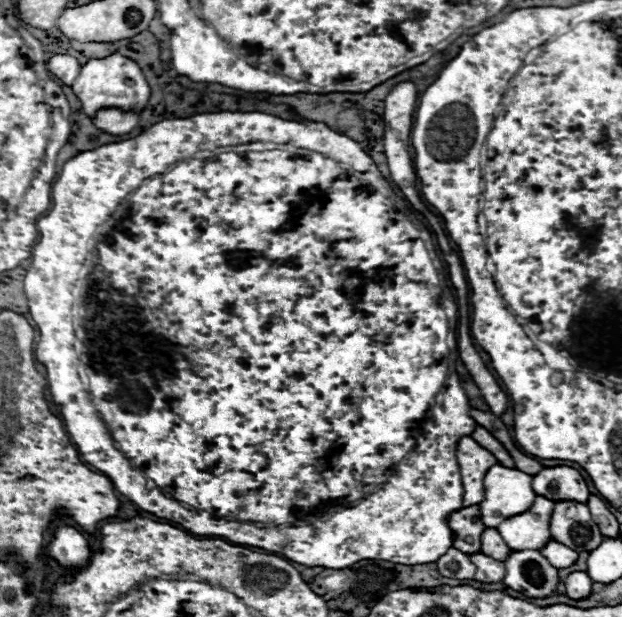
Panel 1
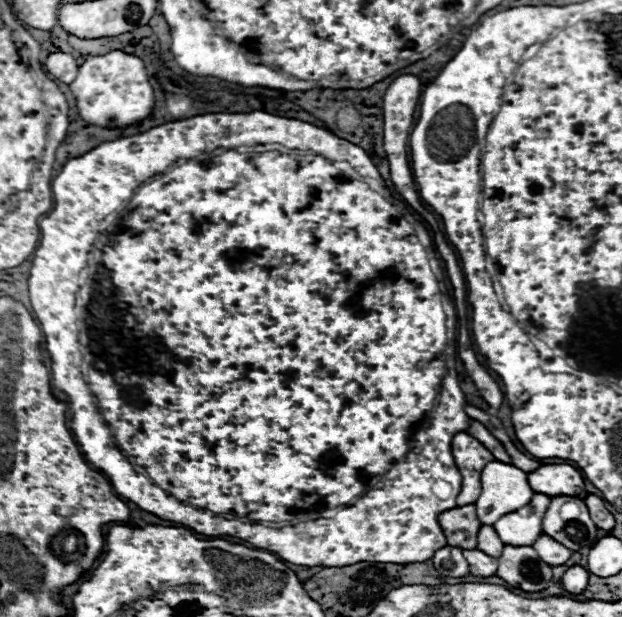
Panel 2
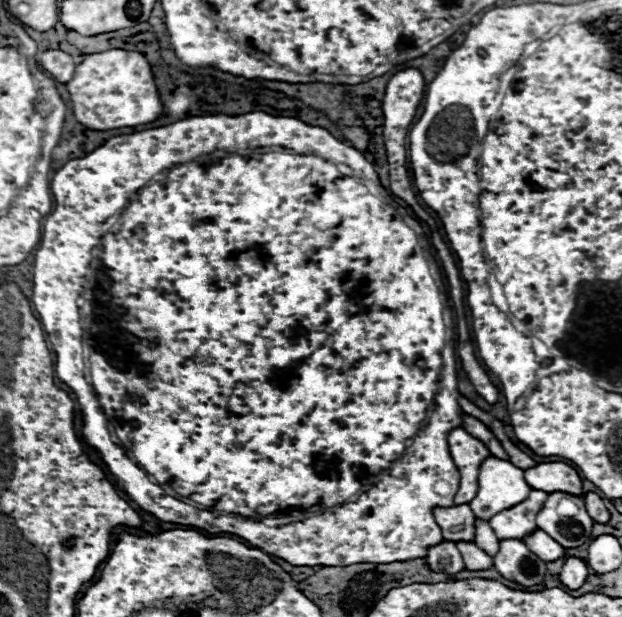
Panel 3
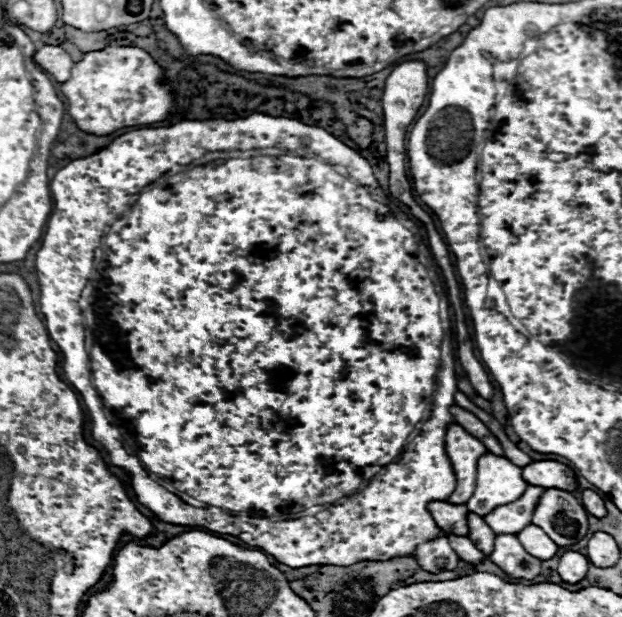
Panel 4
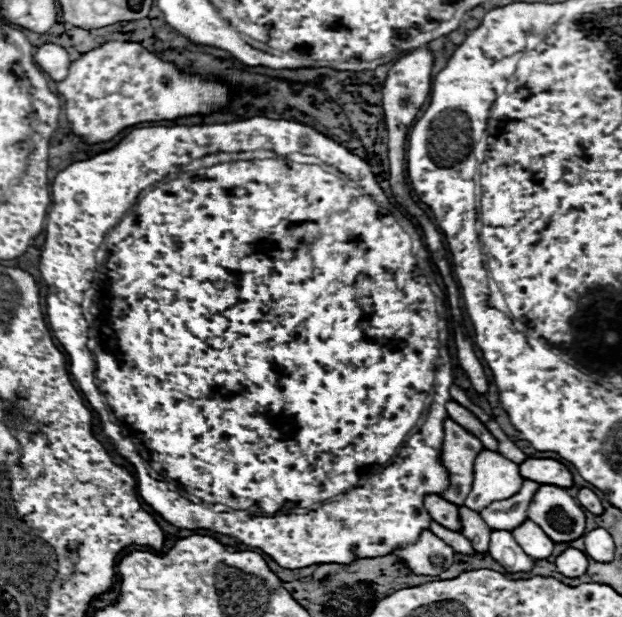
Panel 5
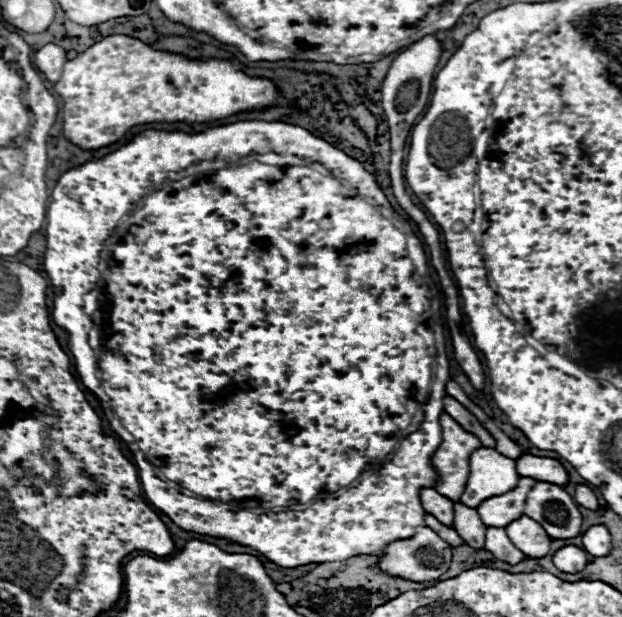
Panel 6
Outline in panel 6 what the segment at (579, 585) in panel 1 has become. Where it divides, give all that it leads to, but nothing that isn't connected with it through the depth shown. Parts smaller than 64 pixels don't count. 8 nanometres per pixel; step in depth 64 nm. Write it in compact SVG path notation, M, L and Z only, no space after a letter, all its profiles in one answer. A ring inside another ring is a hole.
M564 546L554 554L554 564L560 572L576 574L586 566L586 552L578 546Z

